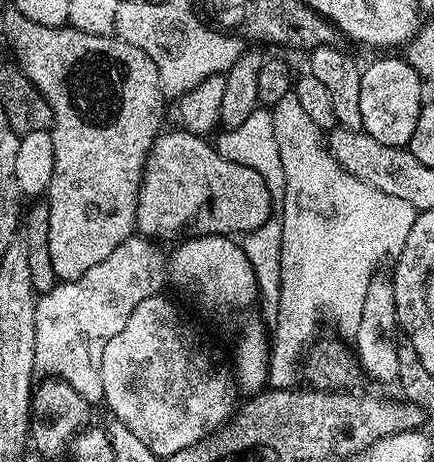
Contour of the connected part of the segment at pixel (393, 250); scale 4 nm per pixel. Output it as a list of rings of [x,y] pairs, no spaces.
[[[293,91],[284,94],[284,98],[280,98],[280,102],[276,102],[272,106],[272,113],[274,115],[276,146],[279,147],[280,162],[283,163],[286,189],[284,190],[283,202],[280,205],[280,211],[282,211],[280,212],[280,219],[283,224],[282,245],[280,246],[280,298],[276,305],[278,313],[274,316],[274,336],[272,332],[268,340],[268,363],[270,366],[268,384],[270,388],[288,388],[291,387],[293,381],[290,379],[294,376],[294,359],[298,355],[299,359],[303,355],[304,345],[315,339],[314,331],[318,328],[318,319],[321,316],[331,316],[332,319],[338,320],[339,326],[346,331],[346,334],[353,333],[354,329],[360,326],[360,314],[364,310],[364,298],[368,295],[368,282],[379,271],[378,263],[385,256],[396,258],[404,250],[404,242],[408,242],[408,230],[412,230],[414,225],[416,209],[410,204],[406,204],[404,198],[384,194],[384,190],[376,190],[376,186],[368,186],[368,182],[348,174],[348,170],[344,170],[338,159],[330,153],[327,141],[324,139],[323,129],[318,128],[316,122],[312,122],[312,118],[308,118],[304,106],[300,106],[300,98],[295,96]]]

